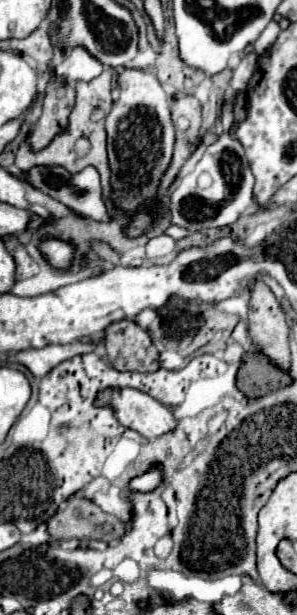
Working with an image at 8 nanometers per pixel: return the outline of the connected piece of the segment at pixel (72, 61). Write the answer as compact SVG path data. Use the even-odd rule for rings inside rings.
M74 48L70 56L64 56L60 60L62 62L54 66L54 76L66 84L74 84L78 80L92 80L104 70L104 66L98 64L98 60L94 60L94 56L90 56L84 48Z

